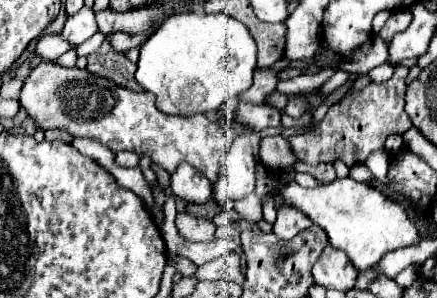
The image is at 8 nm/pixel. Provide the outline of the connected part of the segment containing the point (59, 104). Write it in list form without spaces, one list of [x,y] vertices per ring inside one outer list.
[[[50,61],[32,69],[18,101],[42,131],[60,129],[68,131],[72,137],[100,141],[110,151],[132,151],[140,157],[148,155],[152,163],[160,165],[170,175],[180,163],[188,163],[208,177],[210,183],[216,183],[220,173],[218,161],[224,161],[228,147],[232,145],[230,135],[220,133],[220,125],[206,115],[164,115],[156,109],[156,97],[148,91],[136,93],[90,71],[80,71],[76,67],[66,69]]]

